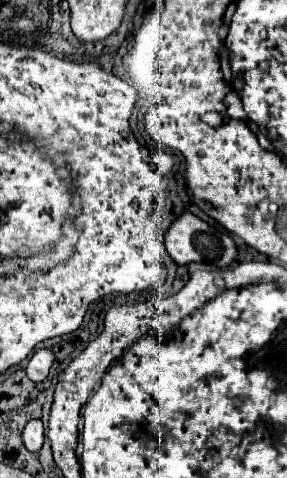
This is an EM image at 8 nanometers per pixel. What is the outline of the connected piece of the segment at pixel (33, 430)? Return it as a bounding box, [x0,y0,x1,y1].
[23,418,43,454]

